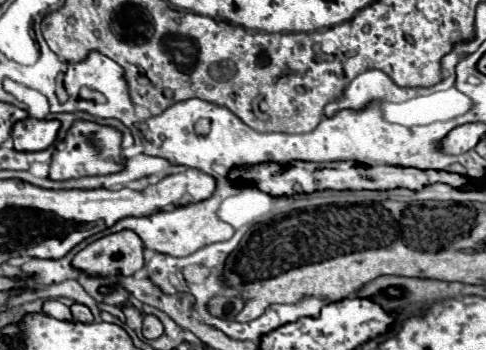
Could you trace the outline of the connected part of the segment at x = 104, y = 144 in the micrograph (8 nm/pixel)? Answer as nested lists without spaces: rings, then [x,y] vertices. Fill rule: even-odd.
[[[79,120],[71,126],[65,138],[65,146],[57,150],[51,158],[51,180],[71,180],[81,176],[97,176],[97,174],[113,174],[123,170],[121,158],[121,134],[109,126],[101,126],[97,122]]]

